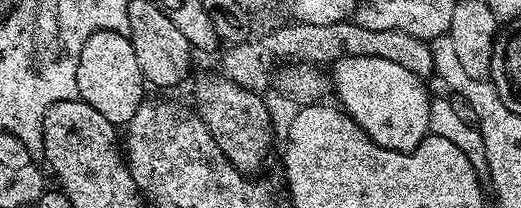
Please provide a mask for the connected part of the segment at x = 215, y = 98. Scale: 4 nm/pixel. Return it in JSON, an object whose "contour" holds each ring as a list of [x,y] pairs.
{"contour":[[[225,76],[203,77],[195,85],[195,99],[199,109],[198,117],[213,135],[217,147],[245,174],[255,175],[267,161],[271,144],[275,141],[275,129],[271,126],[271,113],[253,89],[245,89]]]}

